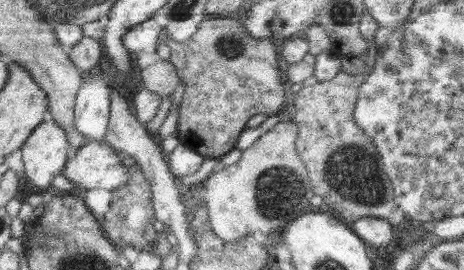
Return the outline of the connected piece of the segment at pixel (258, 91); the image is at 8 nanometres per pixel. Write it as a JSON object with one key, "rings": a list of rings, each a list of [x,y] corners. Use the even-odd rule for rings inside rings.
{"rings":[[[207,16],[185,43],[173,41],[168,36],[165,36],[165,43],[171,48],[171,64],[175,66],[180,83],[184,83],[185,88],[182,102],[179,104],[177,137],[180,143],[192,147],[199,155],[205,158],[221,158],[236,147],[237,138],[250,117],[278,114],[280,105],[285,101],[283,97],[288,83],[281,81],[273,40],[249,35],[245,26],[235,19],[212,19],[212,16]]]}

